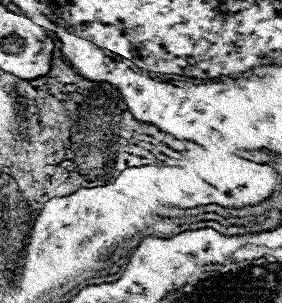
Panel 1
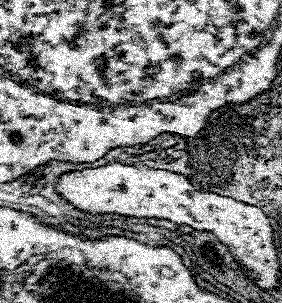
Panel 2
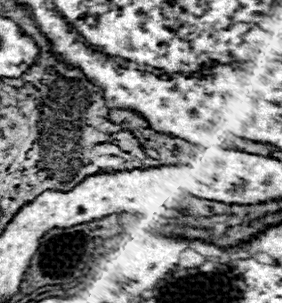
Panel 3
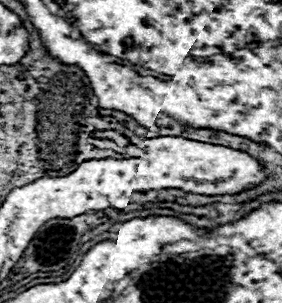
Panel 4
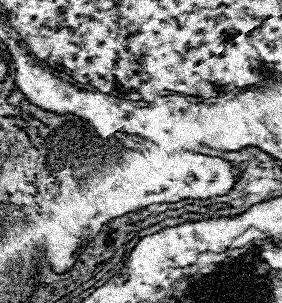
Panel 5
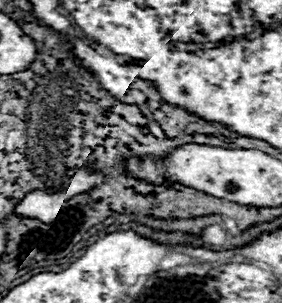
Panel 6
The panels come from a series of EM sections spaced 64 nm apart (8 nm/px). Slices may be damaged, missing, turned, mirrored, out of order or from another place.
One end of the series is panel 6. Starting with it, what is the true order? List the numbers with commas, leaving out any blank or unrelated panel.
6, 3, 4, 1, 2, 5

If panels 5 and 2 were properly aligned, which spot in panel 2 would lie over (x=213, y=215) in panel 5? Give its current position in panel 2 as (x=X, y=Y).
(x=103, y=226)

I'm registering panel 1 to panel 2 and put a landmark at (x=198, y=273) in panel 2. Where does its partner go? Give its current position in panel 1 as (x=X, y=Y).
(x=118, y=257)

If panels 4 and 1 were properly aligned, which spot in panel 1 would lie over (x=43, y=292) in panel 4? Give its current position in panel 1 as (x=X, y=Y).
(x=96, y=297)

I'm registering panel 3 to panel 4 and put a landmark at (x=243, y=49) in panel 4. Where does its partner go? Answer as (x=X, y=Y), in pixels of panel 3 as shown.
(x=238, y=68)

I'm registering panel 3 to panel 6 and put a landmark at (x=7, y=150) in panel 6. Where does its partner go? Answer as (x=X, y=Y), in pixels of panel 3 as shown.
(x=23, y=157)

